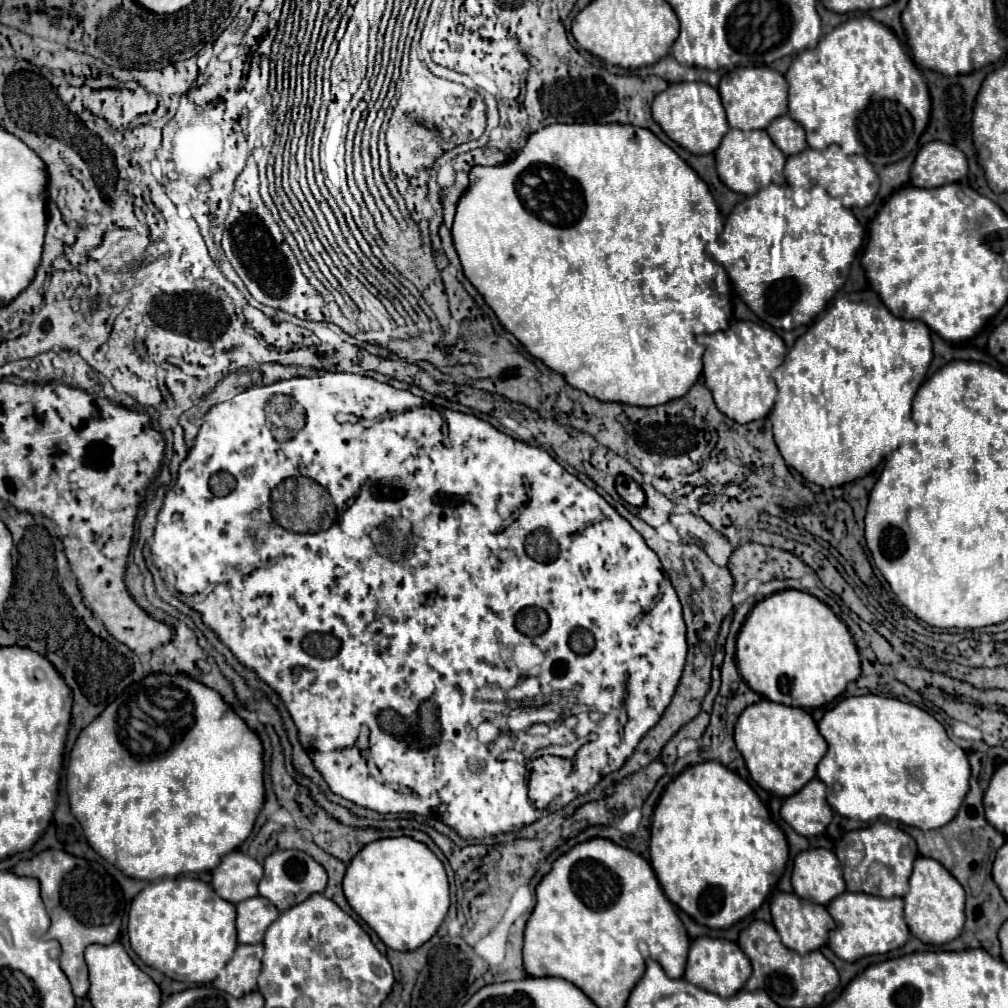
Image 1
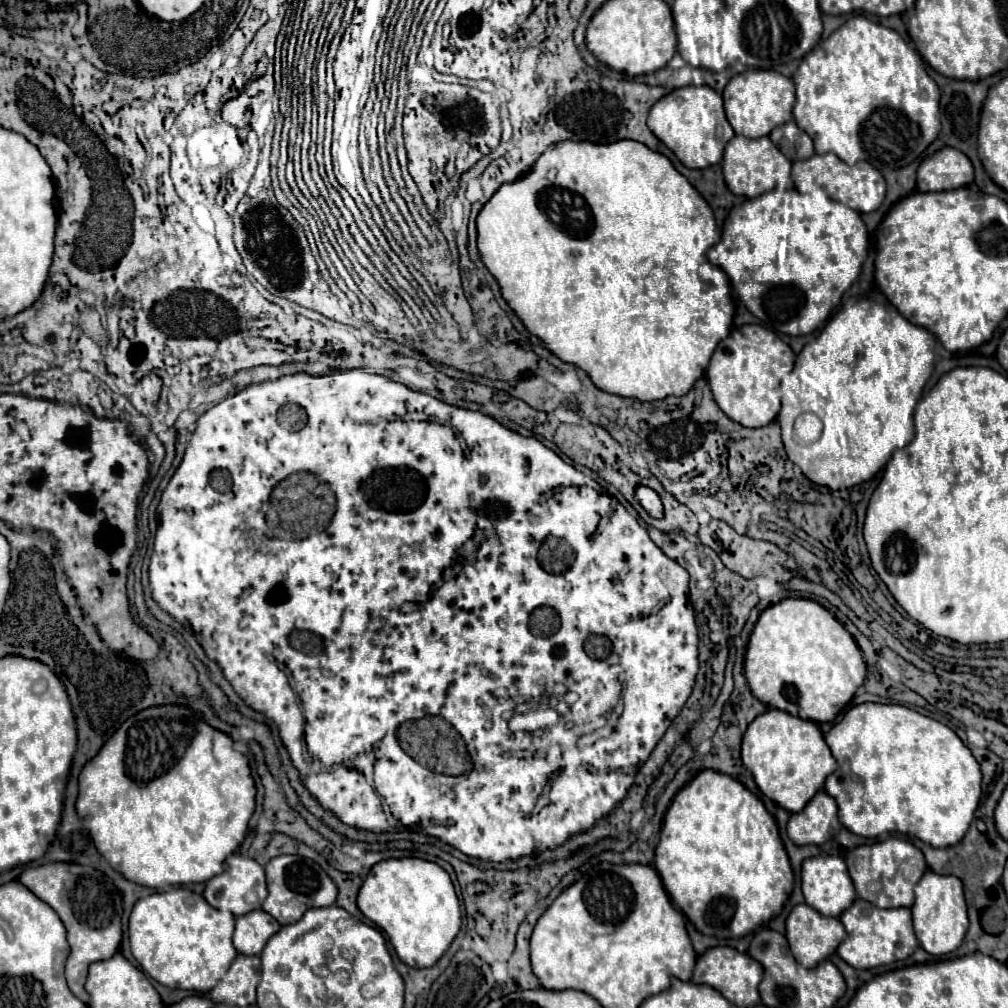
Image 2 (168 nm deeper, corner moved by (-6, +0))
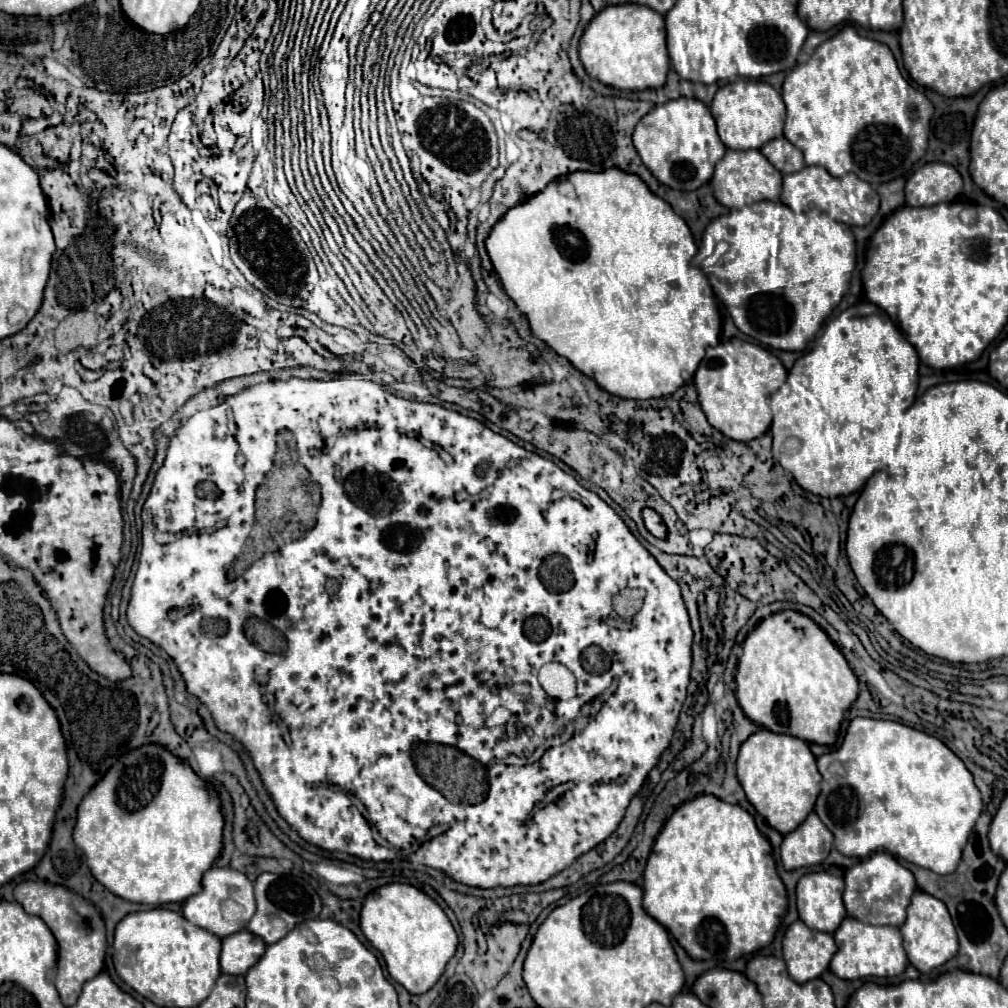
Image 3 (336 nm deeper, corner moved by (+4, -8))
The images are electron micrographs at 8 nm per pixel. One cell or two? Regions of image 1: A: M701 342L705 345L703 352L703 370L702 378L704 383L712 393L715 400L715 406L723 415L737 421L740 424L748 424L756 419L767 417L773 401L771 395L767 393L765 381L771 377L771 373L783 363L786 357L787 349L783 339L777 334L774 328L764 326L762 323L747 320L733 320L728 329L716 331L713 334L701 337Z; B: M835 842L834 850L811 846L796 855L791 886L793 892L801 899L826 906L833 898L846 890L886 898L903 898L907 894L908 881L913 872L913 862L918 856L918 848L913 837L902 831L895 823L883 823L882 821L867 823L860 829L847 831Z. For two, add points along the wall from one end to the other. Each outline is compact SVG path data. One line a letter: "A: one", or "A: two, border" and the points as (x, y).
A: one
B: two, border (834, 850), (834, 855), (840, 863), (846, 889)

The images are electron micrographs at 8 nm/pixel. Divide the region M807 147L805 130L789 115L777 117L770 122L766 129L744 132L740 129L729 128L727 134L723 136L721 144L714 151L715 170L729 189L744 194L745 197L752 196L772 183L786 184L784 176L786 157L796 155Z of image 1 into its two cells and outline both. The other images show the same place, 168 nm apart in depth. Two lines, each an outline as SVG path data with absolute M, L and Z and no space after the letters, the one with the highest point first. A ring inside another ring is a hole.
M789 115L777 117L766 127L773 144L786 156L796 155L808 147L806 133L801 124Z
M729 128L727 134L723 136L721 144L714 151L714 156L715 170L721 181L729 189L744 194L745 197L758 193L760 189L764 189L772 183L786 184L784 168L787 156L773 144L766 129L744 132L740 129Z

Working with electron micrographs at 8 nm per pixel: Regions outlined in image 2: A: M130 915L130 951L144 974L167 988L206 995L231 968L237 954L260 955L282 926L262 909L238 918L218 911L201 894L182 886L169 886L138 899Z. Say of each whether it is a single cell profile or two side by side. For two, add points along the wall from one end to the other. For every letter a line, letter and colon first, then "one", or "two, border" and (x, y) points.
A: two, border (236, 918), (231, 939), (238, 953)

